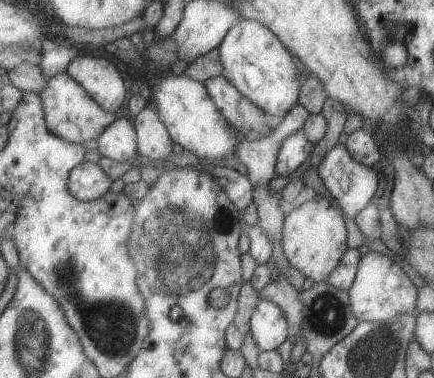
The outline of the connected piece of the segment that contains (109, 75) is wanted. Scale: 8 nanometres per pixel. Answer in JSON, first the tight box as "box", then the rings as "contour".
{"box":[66,55,128,111],"contour":[[[80,55],[71,60],[66,71],[72,79],[77,79],[106,111],[120,111],[126,105],[128,87],[116,63],[94,55]]]}

